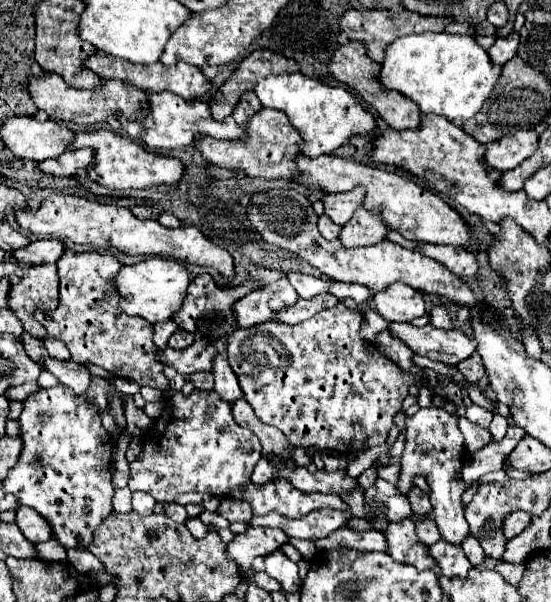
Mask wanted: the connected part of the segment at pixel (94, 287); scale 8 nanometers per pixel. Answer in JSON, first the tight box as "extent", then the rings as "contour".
{"extent":[34,252,168,390],"contour":[[[82,252],[64,254],[58,262],[60,274],[60,306],[54,312],[34,312],[34,318],[48,330],[48,336],[66,344],[74,362],[98,364],[110,374],[138,382],[140,386],[168,390],[168,378],[158,360],[158,348],[152,342],[154,326],[138,316],[128,316],[122,308],[122,296],[112,278],[124,266],[112,254]]]}

